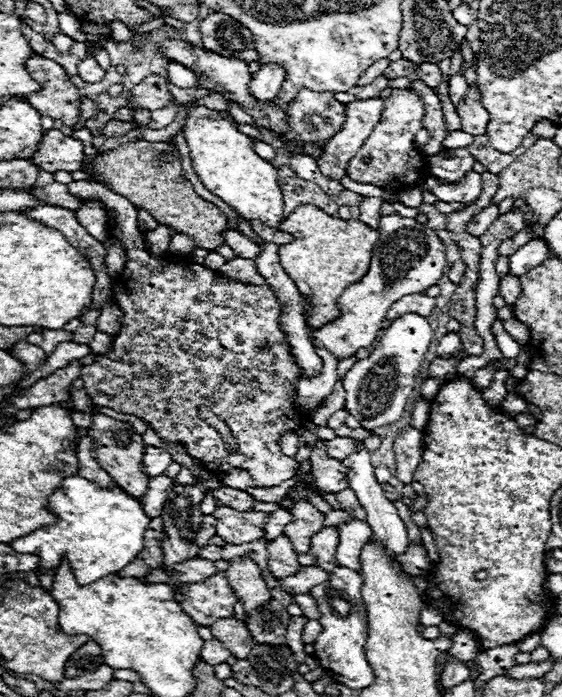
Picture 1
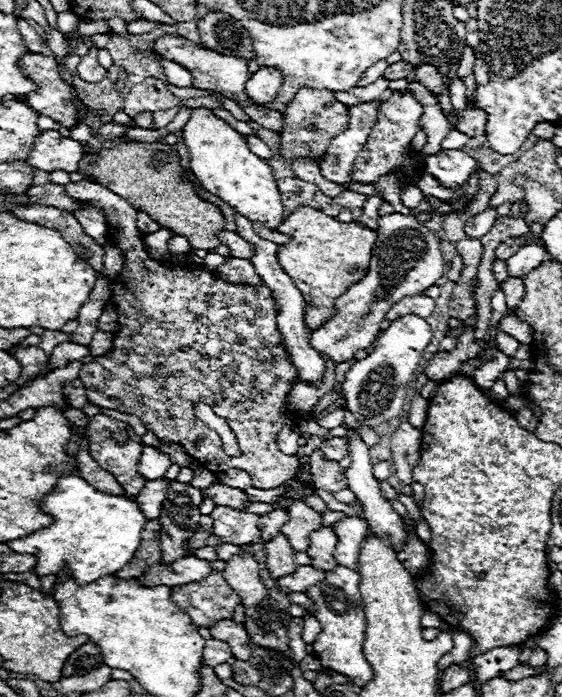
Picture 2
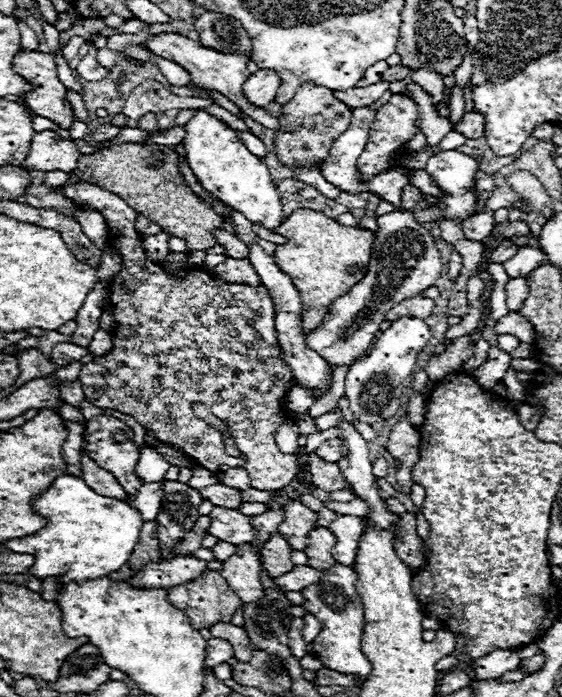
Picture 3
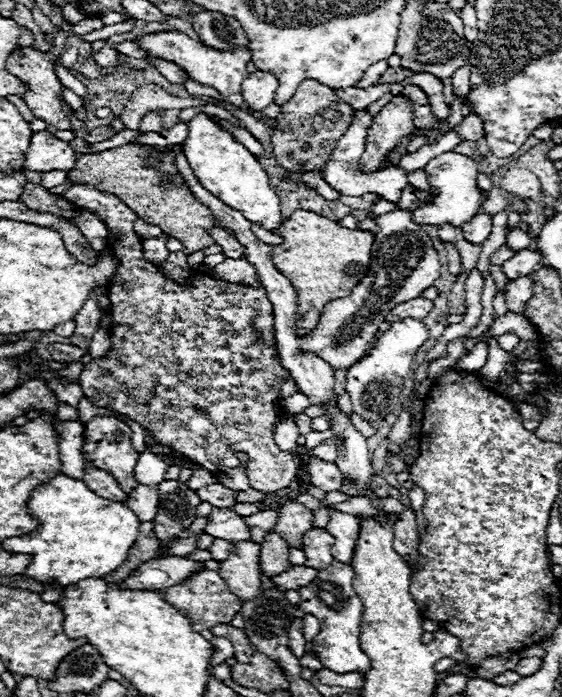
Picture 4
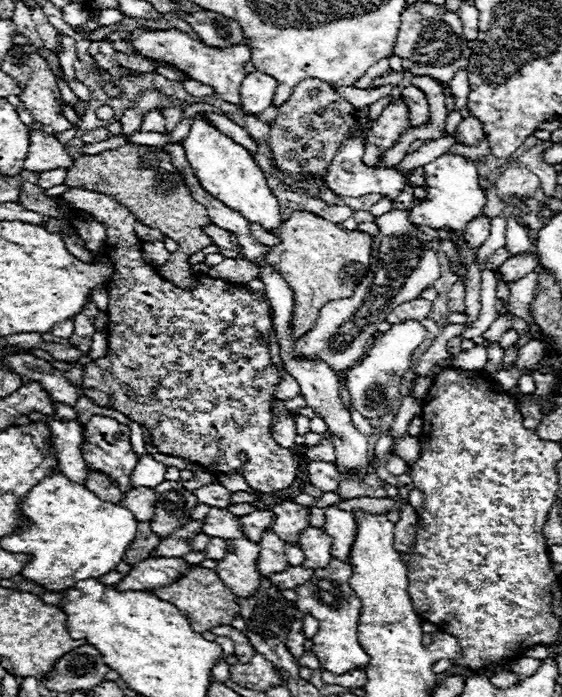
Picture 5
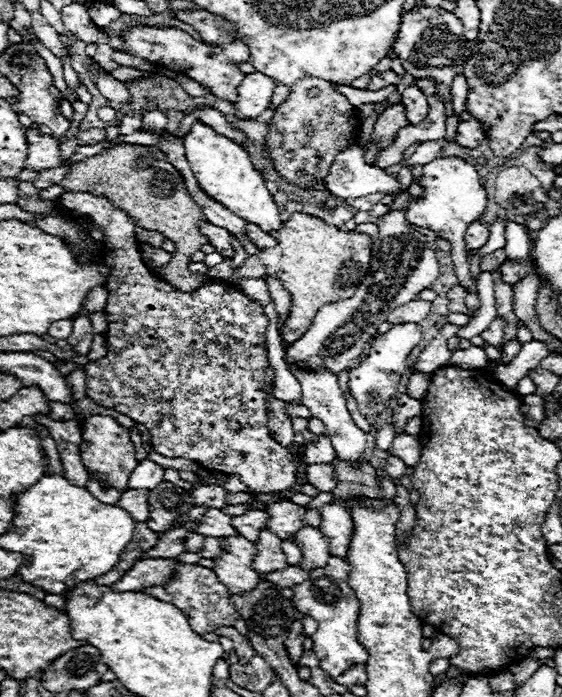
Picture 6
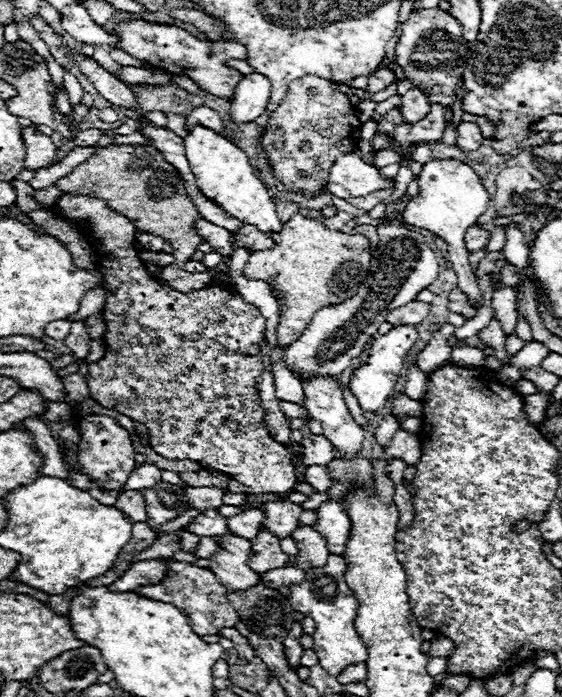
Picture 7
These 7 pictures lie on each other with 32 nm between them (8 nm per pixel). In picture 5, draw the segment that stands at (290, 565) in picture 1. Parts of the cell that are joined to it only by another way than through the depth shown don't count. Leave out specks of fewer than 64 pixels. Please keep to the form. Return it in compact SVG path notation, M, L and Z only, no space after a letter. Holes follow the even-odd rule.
M264 532L260 544L260 554L256 560L256 568L262 576L270 576L270 572L282 572L290 564L284 554L284 540L280 540L274 532Z

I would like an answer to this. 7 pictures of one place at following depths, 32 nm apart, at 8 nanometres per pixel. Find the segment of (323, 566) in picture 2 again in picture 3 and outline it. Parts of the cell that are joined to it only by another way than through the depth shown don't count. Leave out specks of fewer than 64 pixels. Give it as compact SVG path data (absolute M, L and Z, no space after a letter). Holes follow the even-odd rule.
M316 528L316 530L308 532L308 546L304 548L304 552L308 556L308 566L312 566L316 570L332 568L332 564L336 562L332 558L334 544L336 544L336 536L332 532L328 532L328 528Z

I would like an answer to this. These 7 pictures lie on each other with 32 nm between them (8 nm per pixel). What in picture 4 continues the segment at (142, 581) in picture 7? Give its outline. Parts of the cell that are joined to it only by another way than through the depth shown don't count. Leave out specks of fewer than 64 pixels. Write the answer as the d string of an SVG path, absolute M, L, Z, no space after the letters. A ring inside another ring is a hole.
M180 556L170 558L156 558L140 564L128 580L122 582L122 588L130 590L158 590L172 584L180 584L186 580L192 572L202 570L202 562L192 562Z

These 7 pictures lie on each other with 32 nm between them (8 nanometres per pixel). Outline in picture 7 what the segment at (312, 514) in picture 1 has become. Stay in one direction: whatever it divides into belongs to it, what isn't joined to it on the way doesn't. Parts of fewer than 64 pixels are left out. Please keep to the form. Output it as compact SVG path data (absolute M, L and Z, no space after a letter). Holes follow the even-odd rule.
M266 502L260 510L264 512L264 528L278 538L290 536L292 530L298 528L298 518L302 514L302 508L292 502Z

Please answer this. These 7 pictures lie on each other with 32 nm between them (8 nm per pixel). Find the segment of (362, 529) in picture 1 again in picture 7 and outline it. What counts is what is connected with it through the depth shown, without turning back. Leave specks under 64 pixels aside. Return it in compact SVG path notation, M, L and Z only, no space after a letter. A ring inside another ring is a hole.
M326 500L324 504L320 504L316 508L316 524L314 528L328 538L328 552L330 554L344 554L346 548L346 540L350 534L350 518L344 512L344 508L340 506L340 502L332 502Z

